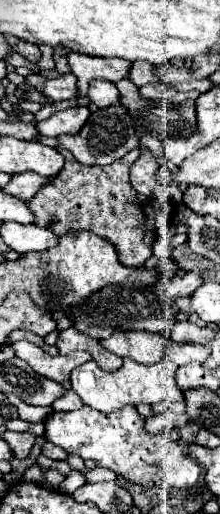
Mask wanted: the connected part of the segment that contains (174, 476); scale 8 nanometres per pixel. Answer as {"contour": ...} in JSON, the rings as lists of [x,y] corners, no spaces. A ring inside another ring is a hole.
{"contour":[[[87,405],[69,413],[51,413],[45,419],[45,437],[63,447],[69,455],[95,461],[99,467],[111,469],[127,481],[145,487],[193,487],[201,473],[197,461],[191,459],[179,443],[169,437],[147,433],[143,429],[143,419],[131,405],[113,413],[101,413]]]}

